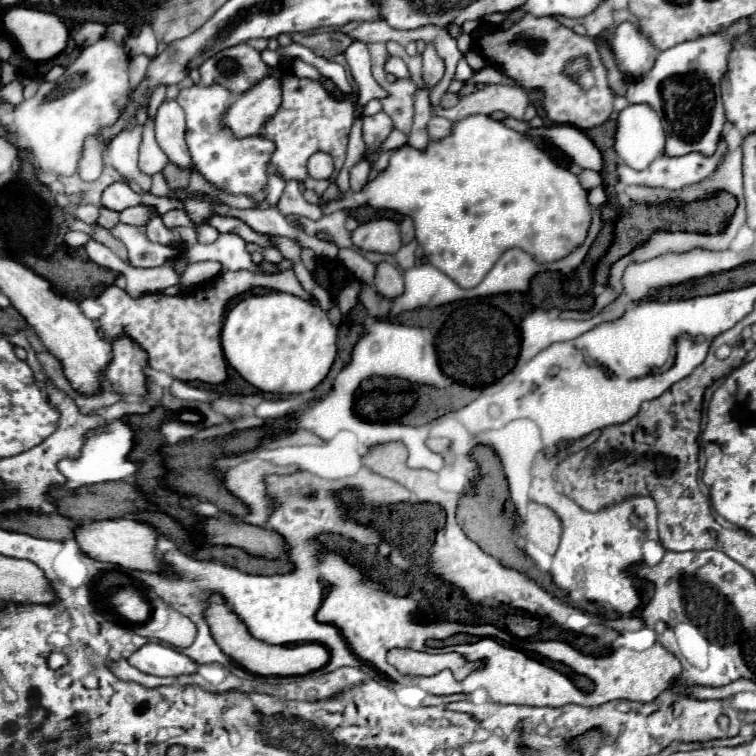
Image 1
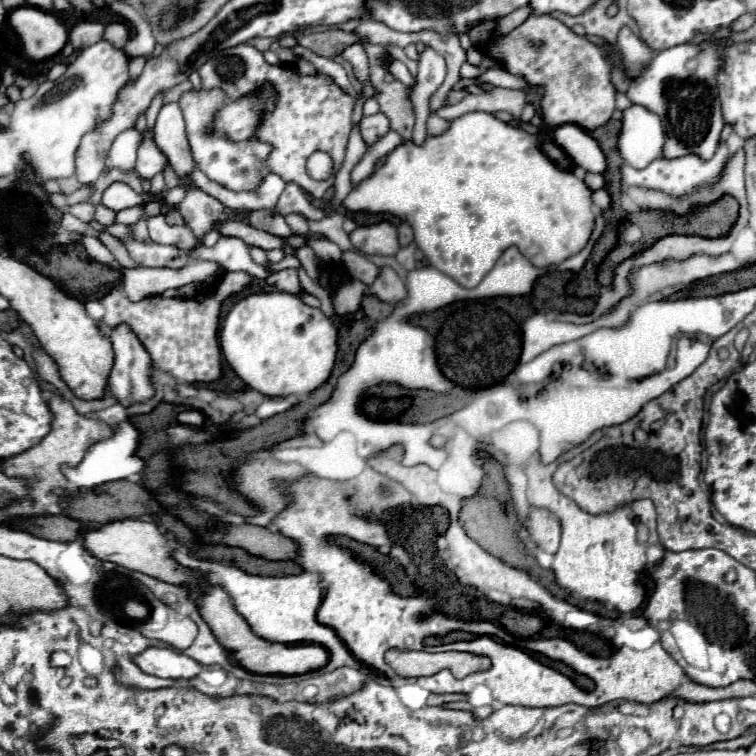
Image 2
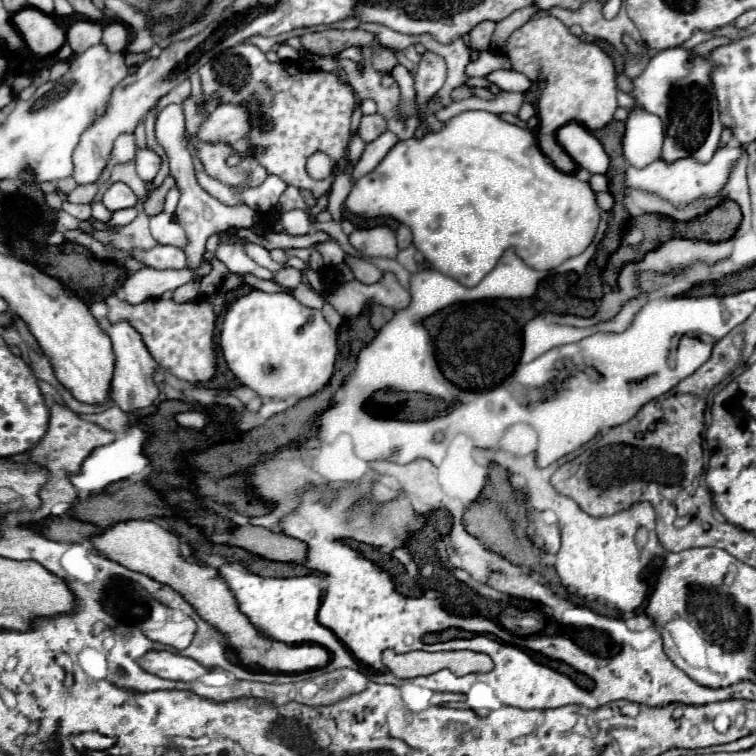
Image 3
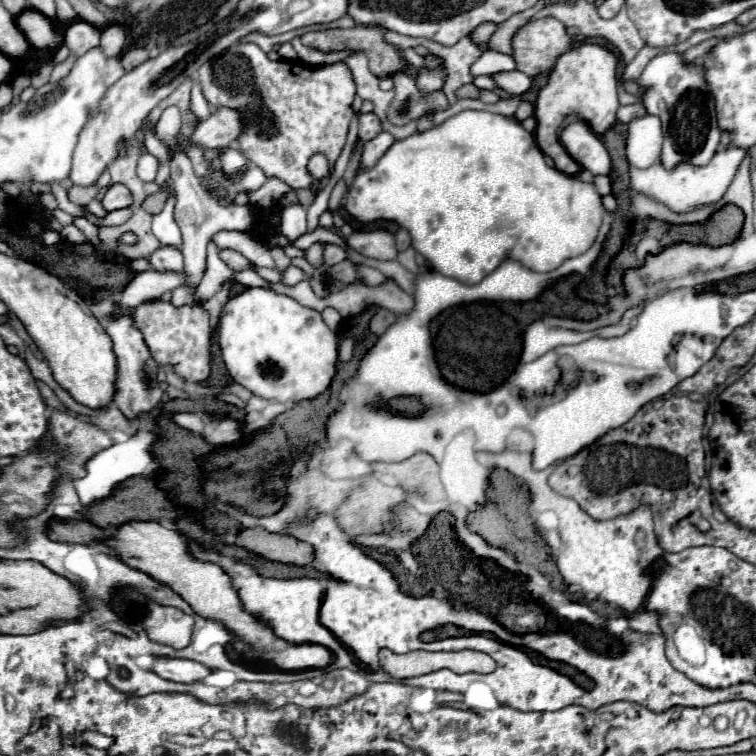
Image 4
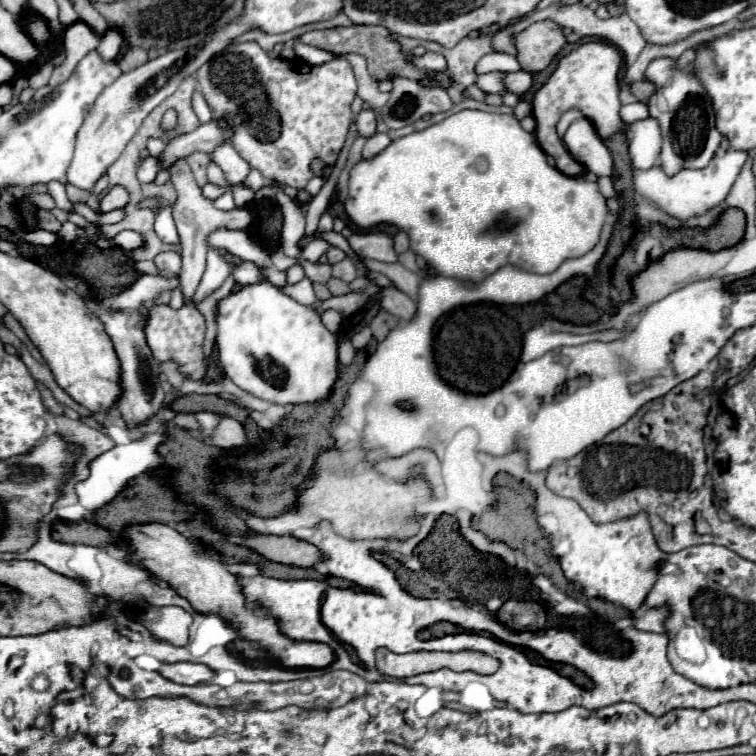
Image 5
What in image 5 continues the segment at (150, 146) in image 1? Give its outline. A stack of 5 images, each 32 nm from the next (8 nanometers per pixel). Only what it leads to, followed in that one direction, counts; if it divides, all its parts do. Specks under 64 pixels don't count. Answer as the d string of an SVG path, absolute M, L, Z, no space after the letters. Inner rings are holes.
M150 156L150 158L146 158L142 164L140 164L140 168L138 168L138 180L142 182L142 184L150 184L150 182L154 182L154 178L156 178L156 162L154 162L154 158Z

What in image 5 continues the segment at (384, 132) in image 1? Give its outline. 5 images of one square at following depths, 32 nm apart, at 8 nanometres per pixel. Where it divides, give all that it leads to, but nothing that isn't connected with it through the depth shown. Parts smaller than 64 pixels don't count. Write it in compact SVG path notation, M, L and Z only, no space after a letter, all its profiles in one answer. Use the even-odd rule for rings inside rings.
M372 108L362 110L356 116L356 126L358 126L360 136L374 136L376 134L376 112Z

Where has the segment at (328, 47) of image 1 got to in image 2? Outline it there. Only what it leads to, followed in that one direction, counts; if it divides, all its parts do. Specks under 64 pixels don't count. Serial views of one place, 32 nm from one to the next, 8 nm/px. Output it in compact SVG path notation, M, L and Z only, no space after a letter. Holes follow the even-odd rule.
M324 30L324 32L314 32L314 34L300 34L296 38L300 46L312 50L318 56L326 56L326 58L340 56L342 50L350 44L366 42L356 32L344 32L344 30Z

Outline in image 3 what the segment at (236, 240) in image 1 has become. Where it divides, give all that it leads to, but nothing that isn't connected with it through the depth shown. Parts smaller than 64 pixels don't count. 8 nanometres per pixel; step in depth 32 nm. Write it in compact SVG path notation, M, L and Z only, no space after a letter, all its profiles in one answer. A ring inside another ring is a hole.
M218 244L216 258L222 260L222 262L230 268L230 272L236 272L236 274L252 272L252 274L256 274L258 278L264 278L264 280L274 280L274 276L276 276L276 274L270 272L268 268L262 268L262 266L258 266L256 262L252 262L252 260L244 254L242 246L238 246L238 244Z

